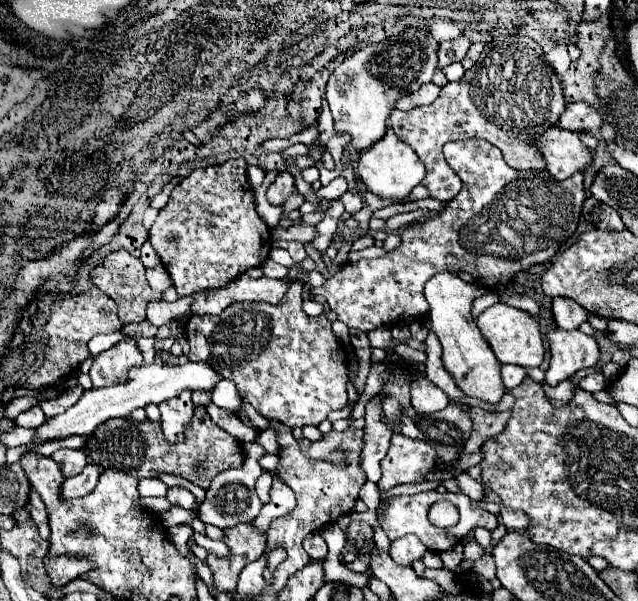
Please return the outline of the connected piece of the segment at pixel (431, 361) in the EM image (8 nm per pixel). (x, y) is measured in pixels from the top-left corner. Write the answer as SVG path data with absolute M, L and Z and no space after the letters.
M433 332L425 338L425 377L441 388L450 399L463 398L463 392L455 384L451 374L445 370L441 360L441 344Z

